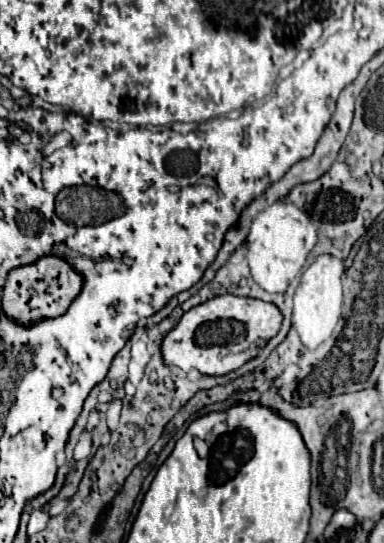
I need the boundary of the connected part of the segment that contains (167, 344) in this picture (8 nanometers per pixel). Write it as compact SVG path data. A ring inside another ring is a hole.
M233 294L215 296L181 316L177 326L163 336L161 356L167 366L179 366L185 372L195 368L201 374L221 376L239 368L249 358L255 358L267 340L279 332L281 320L283 316L277 306L263 300Z

